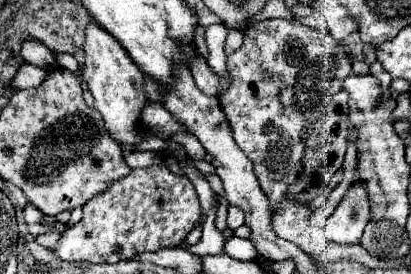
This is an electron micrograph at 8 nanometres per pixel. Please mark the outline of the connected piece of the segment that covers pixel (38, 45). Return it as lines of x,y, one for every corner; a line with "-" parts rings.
32,36
24,40
20,54
22,54
24,62
34,64
34,66
44,68
44,70
58,66
58,62
54,60
52,52
50,52
50,50
48,50
48,48
46,48
46,46
44,46
40,40
36,40
36,38
32,38

